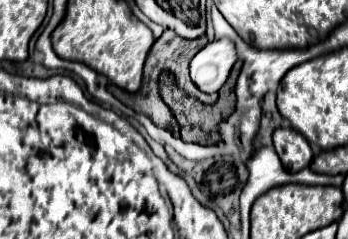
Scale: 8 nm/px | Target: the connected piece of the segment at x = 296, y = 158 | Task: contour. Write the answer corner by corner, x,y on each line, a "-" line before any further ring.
279,127
279,131
273,133
273,145
275,145
275,151
277,151
281,163
291,173
297,173
297,171
309,167
309,163
313,159
309,141
295,129

